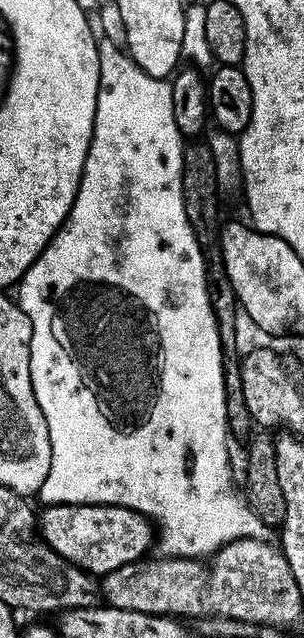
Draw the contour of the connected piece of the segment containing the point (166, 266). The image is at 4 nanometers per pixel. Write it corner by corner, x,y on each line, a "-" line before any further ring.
100,39
100,40
99,40
99,41
98,41
98,45
99,45
99,97
98,97
98,98
97,98
97,110
96,110
96,111
95,111
95,125
94,125
94,126
93,126
93,138
92,138
92,139
91,139
91,145
90,145
90,146
89,146
89,154
88,154
88,155
87,155
87,157
86,157
86,158
85,158
85,166
84,166
84,167
83,167
83,177
82,177
82,178
81,178
81,182
80,182
80,183
79,183
79,189
78,189
78,190
77,190
77,198
76,198
76,199
75,199
75,201
74,201
74,202
73,202
73,206
72,206
72,207
71,207
71,209
70,209
70,210
69,210
69,214
68,214
68,215
67,215
67,217
66,217
66,218
65,218
65,222
64,222
64,223
63,223
63,224
62,224
62,225
61,225
61,226
60,226
60,227
59,227
59,229
58,229
58,230
57,230
57,234
56,234
56,235
55,235
55,236
54,236
54,237
53,237
53,239
51,239
51,241
50,241
50,242
48,242
48,243
47,243
47,245
46,245
46,246
45,246
45,250
44,250
44,251
43,251
43,252
42,252
42,254
40,254
40,255
39,255
39,256
38,256
38,258
37,258
37,259
36,259
36,260
35,260
35,261
34,261
34,262
33,262
33,266
29,266
29,270
28,270
28,271
27,271
27,272
26,272
26,273
25,273
25,274
24,274
24,275
23,275
23,278
22,278
22,280
20,280
20,281
19,281
19,283
18,283
18,285
17,285
17,291
19,291
19,296
18,296
18,295
17,295
17,303
18,303
18,305
19,305
19,307
20,307
20,308
22,308
22,310
23,310
23,313
24,313
24,314
25,314
25,315
26,315
26,316
28,316
28,317
29,317
29,318
30,318
30,319
31,319
31,353
30,353
30,354
29,354
29,374
30,374
30,375
31,375
31,381
32,381
32,382
33,382
33,394
34,394
34,395
35,395
35,397
36,397
36,398
37,398
37,406
41,406
41,414
45,414
45,422
46,422
46,423
47,423
47,425
48,425
48,426
49,426
49,442
50,442
50,443
51,443
51,465
50,465
50,466
49,466
49,478
45,478
45,482
44,482
44,483
43,483
43,485
42,485
42,486
41,486
41,487
40,487
40,488
39,488
39,490
38,490
38,493
37,493
37,496
38,496
38,499
39,499
39,498
41,498
41,499
43,499
43,501
42,501
42,503
43,503
43,504
44,504
44,505
49,505
49,504
116,504
116,505
117,505
117,506
121,506
121,507
122,507
122,508
132,508
132,510
133,510
133,511
134,511
134,512
139,512
139,513
141,513
141,515
142,515
142,516
145,516
145,517
147,517
147,519
148,519
148,520
150,520
150,521
151,521
151,523
152,523
152,525
154,525
154,527
155,527
155,528
156,528
156,529
157,529
157,548
160,548
160,550
161,550
161,551
163,551
163,552
160,552
160,553
162,553
162,555
163,555
163,556
164,556
164,557
169,557
169,556
186,556
186,557
188,557
188,558
210,558
210,557
212,557
212,556
214,556
214,555
215,555
215,553
216,553
216,552
220,552
220,550
221,550
221,549
222,549
222,548
224,548
224,547
225,547
225,545
227,545
227,544
232,544
232,542
233,542
233,541
235,541
235,540
264,540
264,541
266,541
266,540
267,540
267,539
268,539
268,535
267,535
267,532
269,532
269,528
268,528
268,525
265,525
265,524
263,524
263,523
262,523
262,522
261,522
261,518
257,518
257,514
253,514
253,510
252,510
252,509
251,509
251,508
250,508
250,507
249,507
249,506
248,506
248,504
247,504
247,502
246,502
246,499
244,499
244,497
243,497
243,496
242,496
242,495
240,495
240,493
239,493
239,496
238,496
238,494
237,494
237,493
235,493
235,488
234,488
234,486
233,486
233,485
231,485
231,468
230,468
230,466
229,466
229,465
227,465
227,440
228,440
228,441
229,441
229,433
228,433
228,431
227,431
227,407
226,407
226,406
225,406
225,378
224,378
224,377
223,377
223,351
222,351
222,350
221,350
221,338
220,338
220,337
219,337
219,331
218,331
218,330
217,330
217,322
216,322
216,321
215,321
215,315
214,315
214,314
213,314
213,306
212,306
212,305
211,305
211,303
210,303
210,302
209,302
209,290
208,290
208,289
207,289
207,267
206,267
206,266
205,266
205,262
204,262
204,261
203,261
203,252
202,252
202,250
200,250
200,249
199,249
199,243
198,243
198,242
197,242
197,238
196,238
196,237
195,237
195,235
194,235
194,234
193,234
193,230
192,230
192,229
191,229
191,227
190,227
190,226
189,226
189,218
185,218
185,202
184,202
184,201
183,201
183,199
182,199
182,198
181,198
181,170
182,170
182,169
183,169
183,150
184,150
184,147
185,147
185,137
184,137
184,135
183,135
183,133
182,133
182,132
180,132
180,130
179,130
179,127
178,127
178,126
177,126
177,122
176,122
176,121
175,121
175,119
174,119
174,118
173,118
173,94
172,94
172,93
171,93
171,84
170,84
170,83
168,83
168,81
167,81
167,80
158,80
158,79
157,79
157,78
153,78
153,77
152,77
152,76
150,76
150,75
149,75
149,74
145,74
145,70
141,70
141,66
137,66
137,62
133,62
133,61
132,61
132,60
131,60
131,58
130,58
130,55
128,55
128,53
127,53
127,52
126,52
126,51
124,51
124,49
121,49
121,48
118,48
118,47
117,47
117,46
113,46
113,42
109,42
109,41
108,41
108,40
105,40
105,39

